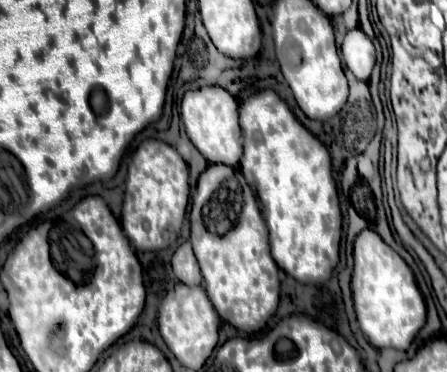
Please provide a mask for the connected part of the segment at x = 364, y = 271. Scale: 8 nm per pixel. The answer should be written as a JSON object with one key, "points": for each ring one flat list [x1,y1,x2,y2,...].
{"points":[[372,229,358,233,354,241,352,295,362,333,372,345,408,349,426,321,426,305,406,261]]}

